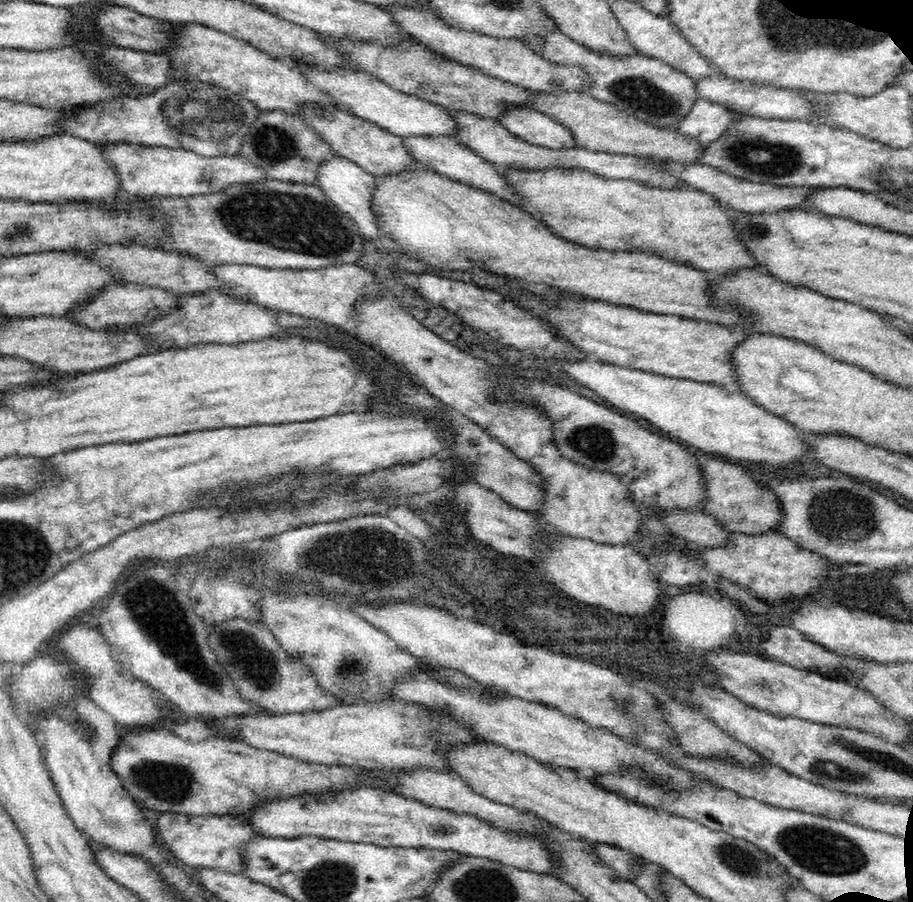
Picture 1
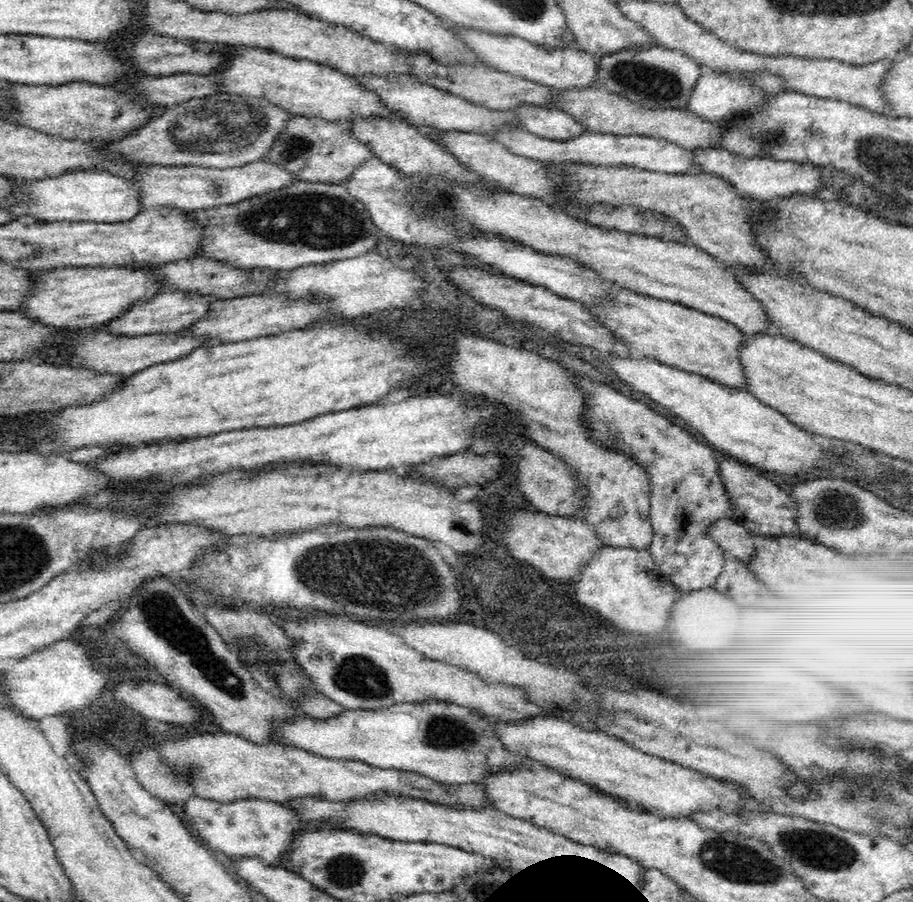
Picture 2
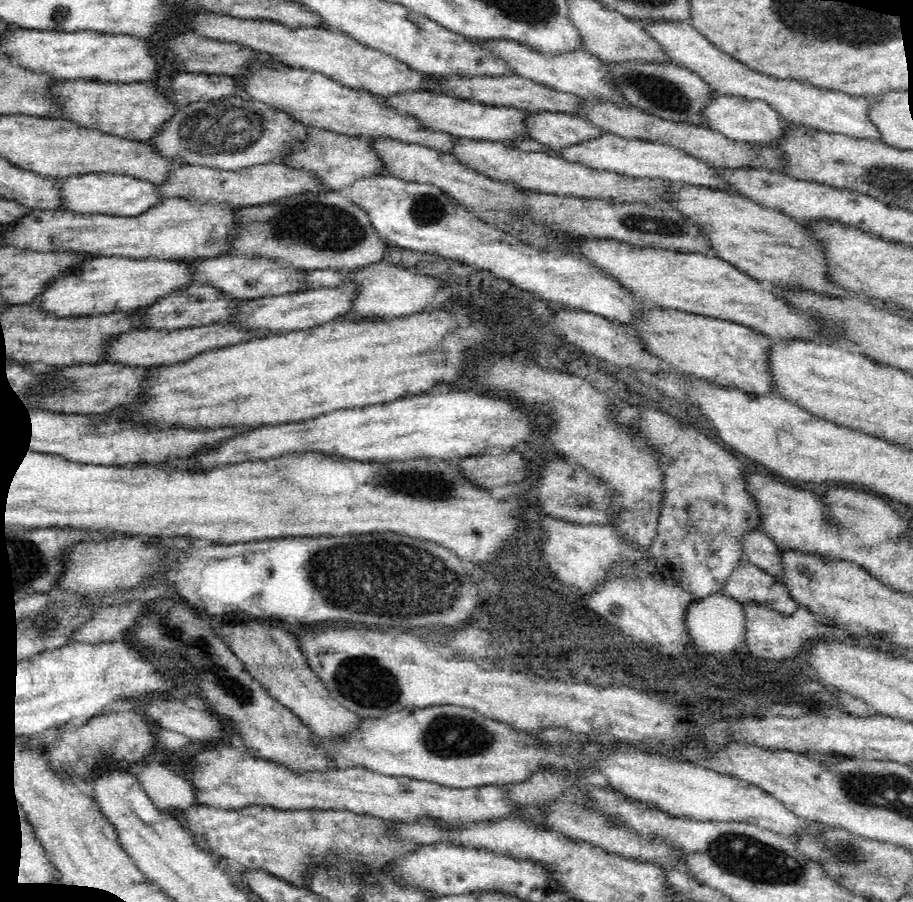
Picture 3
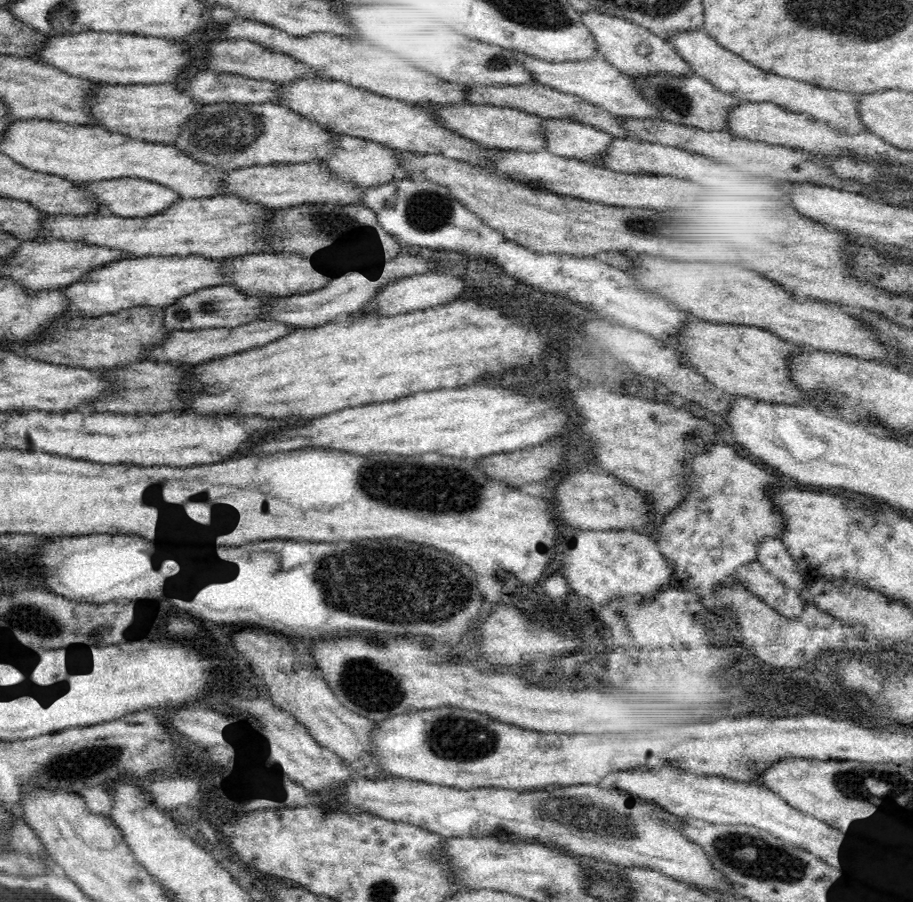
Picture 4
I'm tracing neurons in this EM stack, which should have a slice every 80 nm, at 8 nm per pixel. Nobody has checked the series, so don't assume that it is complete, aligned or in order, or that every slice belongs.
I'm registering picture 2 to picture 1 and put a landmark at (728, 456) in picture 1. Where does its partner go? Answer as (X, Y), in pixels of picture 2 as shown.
(726, 450)

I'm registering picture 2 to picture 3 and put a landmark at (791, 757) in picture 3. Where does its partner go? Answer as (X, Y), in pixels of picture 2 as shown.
(778, 757)

